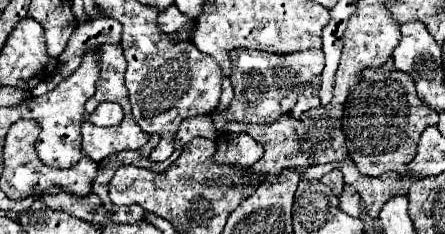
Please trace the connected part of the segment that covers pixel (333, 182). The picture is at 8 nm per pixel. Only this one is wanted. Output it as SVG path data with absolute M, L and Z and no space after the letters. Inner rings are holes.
M332 169L330 173L322 175L322 179L320 179L320 181L322 181L324 185L328 185L336 197L340 197L340 193L342 193L342 187L344 187L344 179L342 179L342 173L340 173L340 169Z

